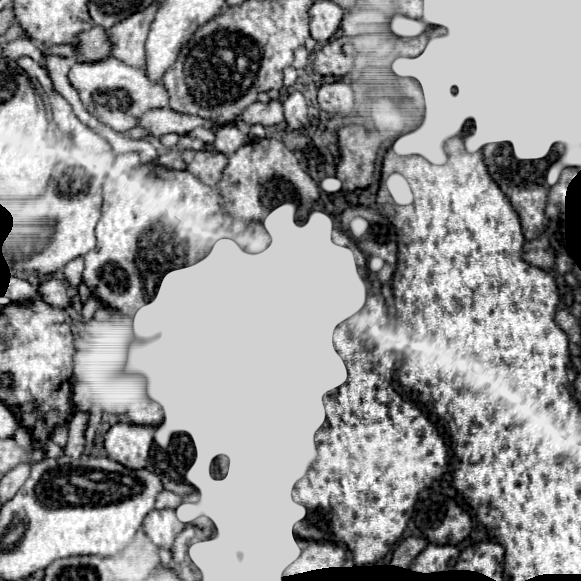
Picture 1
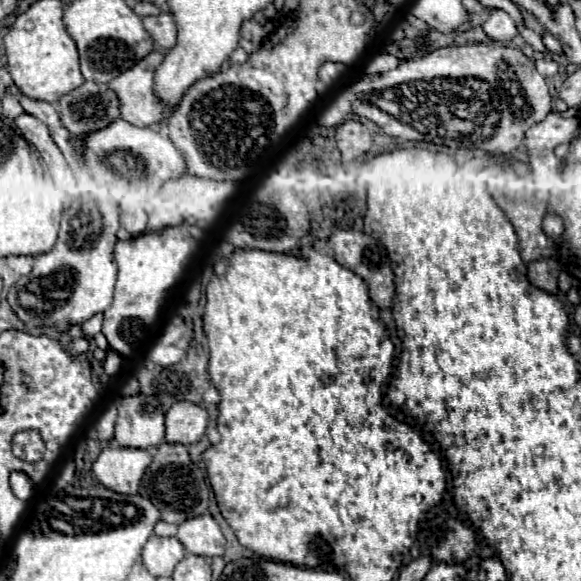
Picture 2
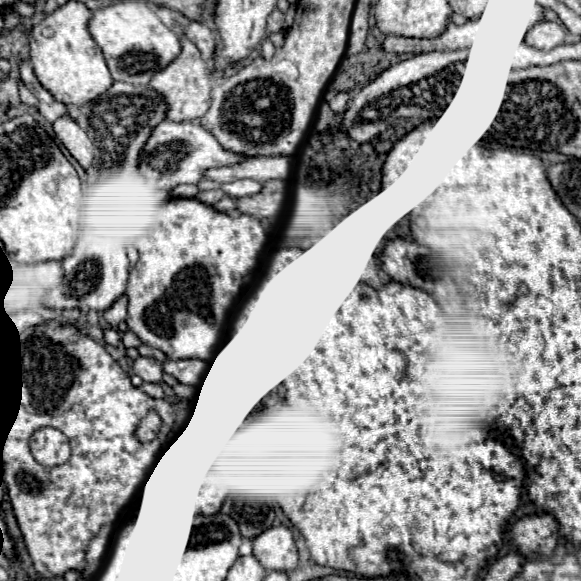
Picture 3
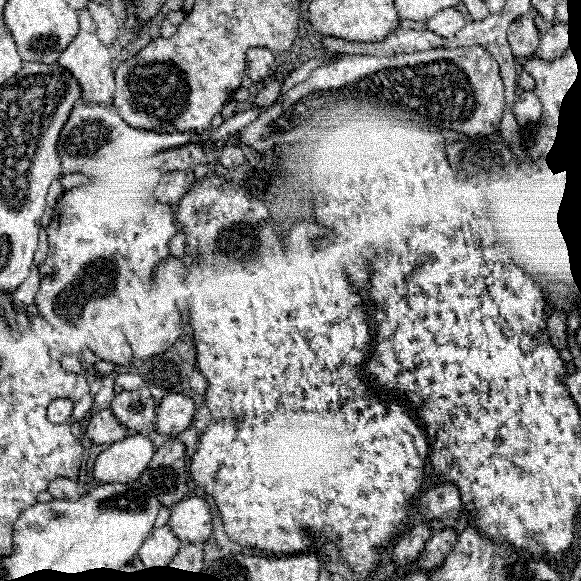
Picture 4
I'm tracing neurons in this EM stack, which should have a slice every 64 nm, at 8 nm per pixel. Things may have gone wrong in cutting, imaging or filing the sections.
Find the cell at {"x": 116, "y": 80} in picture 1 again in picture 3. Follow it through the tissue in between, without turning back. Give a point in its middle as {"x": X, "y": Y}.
{"x": 179, "y": 152}

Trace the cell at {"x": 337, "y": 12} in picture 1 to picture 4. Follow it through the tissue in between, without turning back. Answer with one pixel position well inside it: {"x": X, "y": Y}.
{"x": 261, "y": 60}

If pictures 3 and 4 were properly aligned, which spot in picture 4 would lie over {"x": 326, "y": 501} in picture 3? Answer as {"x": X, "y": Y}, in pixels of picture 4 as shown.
{"x": 239, "y": 477}

